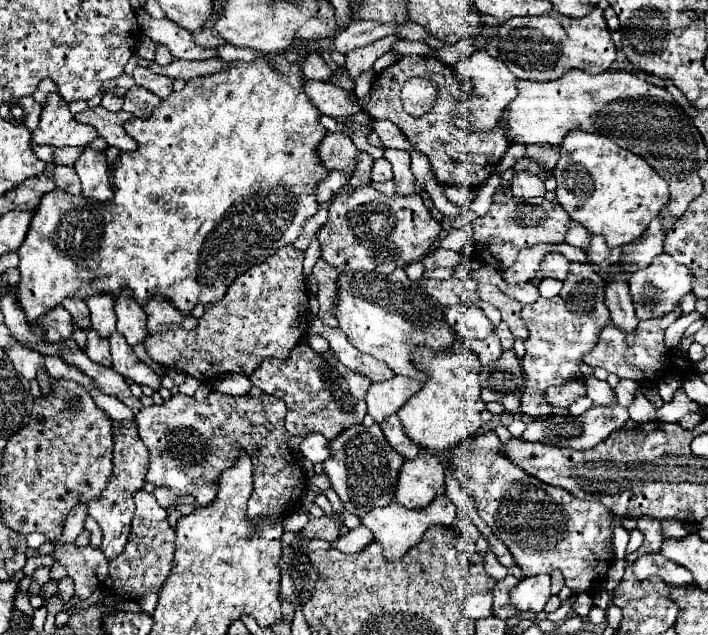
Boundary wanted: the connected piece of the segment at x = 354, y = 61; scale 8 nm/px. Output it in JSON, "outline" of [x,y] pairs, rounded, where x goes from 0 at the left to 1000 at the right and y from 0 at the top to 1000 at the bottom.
{"outline":[[[547,57],[547,60],[538,60],[532,63],[530,69],[521,69],[516,76],[504,76],[499,82],[490,82],[487,85],[487,107],[493,110],[493,117],[504,126],[504,120],[516,110],[524,110],[527,98],[541,88],[544,82],[552,79],[552,69],[561,63],[561,57]]]}

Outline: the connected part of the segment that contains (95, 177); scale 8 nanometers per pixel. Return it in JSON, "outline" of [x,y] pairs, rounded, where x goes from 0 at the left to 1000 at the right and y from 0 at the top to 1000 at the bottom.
{"outline":[[[123,230],[112,243],[103,265],[114,280],[120,312],[131,312],[137,318],[154,318],[160,312],[160,296],[154,287],[154,258],[148,258],[148,236],[131,236]]]}

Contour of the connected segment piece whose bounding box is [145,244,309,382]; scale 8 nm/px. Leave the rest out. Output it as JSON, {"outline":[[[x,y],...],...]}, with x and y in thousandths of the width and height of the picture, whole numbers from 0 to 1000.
{"outline":[[[414,384],[391,394],[380,409],[352,422],[340,431],[321,457],[318,469],[290,482],[290,494],[281,504],[278,520],[236,520],[227,526],[216,526],[205,535],[205,548],[210,561],[233,580],[247,580],[250,586],[264,589],[267,595],[278,595],[284,602],[295,602],[304,592],[315,589],[343,589],[355,592],[374,564],[408,564],[411,548],[417,548],[431,529],[436,513],[436,463],[431,450],[428,431],[428,397]]]}

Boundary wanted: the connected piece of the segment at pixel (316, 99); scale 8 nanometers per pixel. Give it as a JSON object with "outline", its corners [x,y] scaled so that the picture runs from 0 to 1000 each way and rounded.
{"outline":[[[434,126],[431,148],[434,148],[434,154],[439,154],[439,161],[448,167],[448,173],[453,180],[462,180],[470,186],[496,183],[510,173],[510,170],[504,170],[507,164],[504,164],[504,154],[499,145],[482,142],[470,132],[462,132],[462,129]]]}

